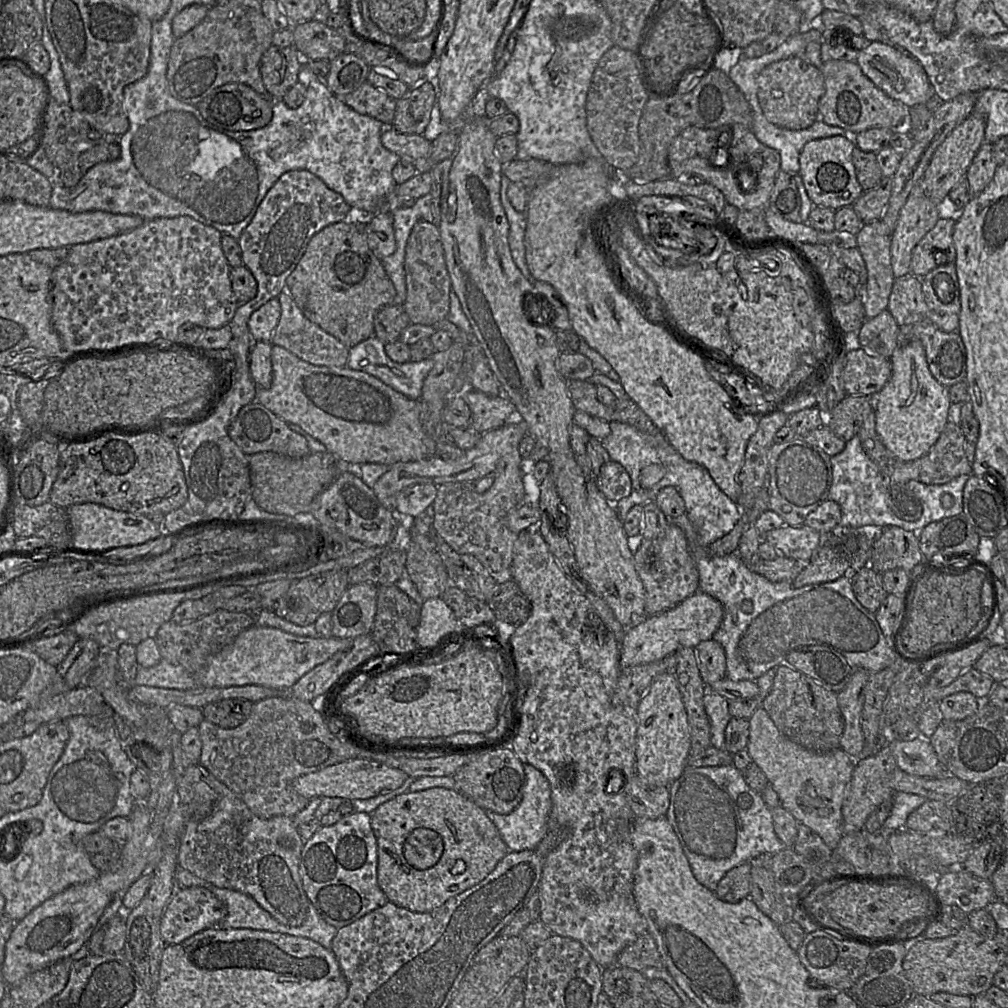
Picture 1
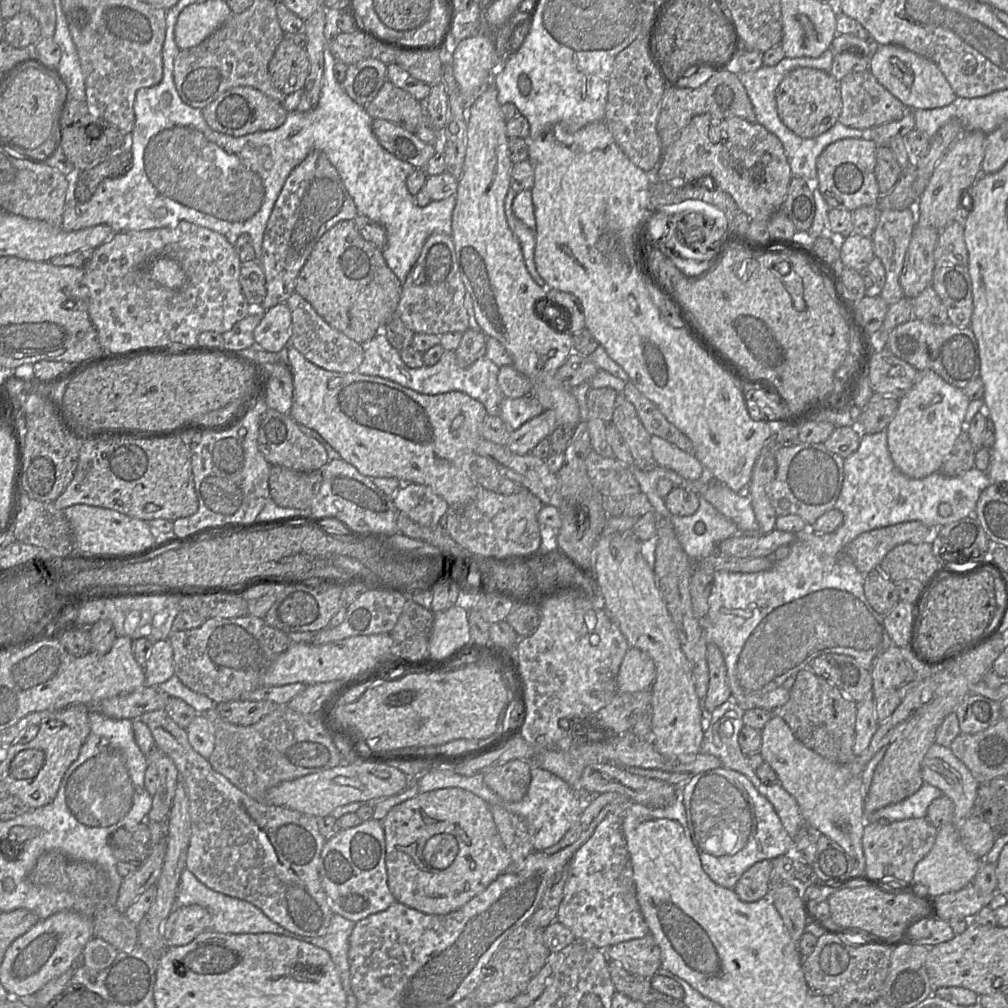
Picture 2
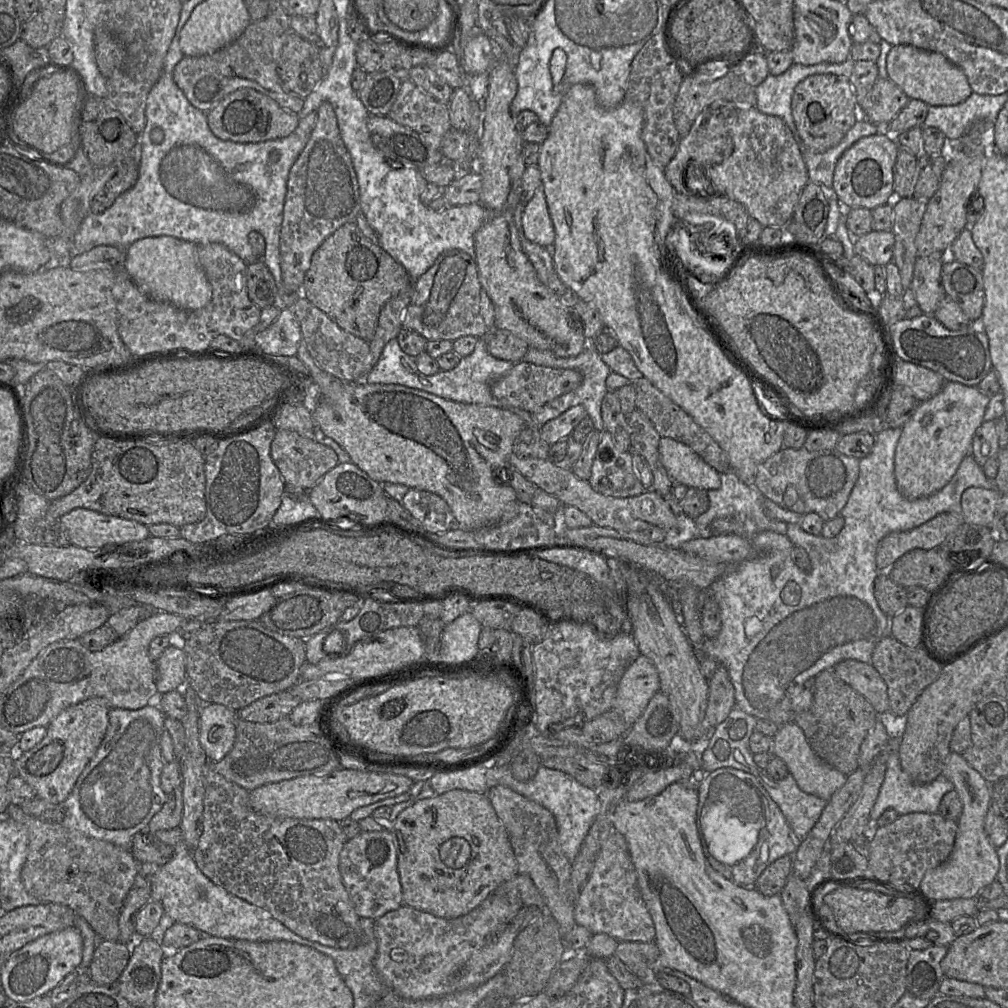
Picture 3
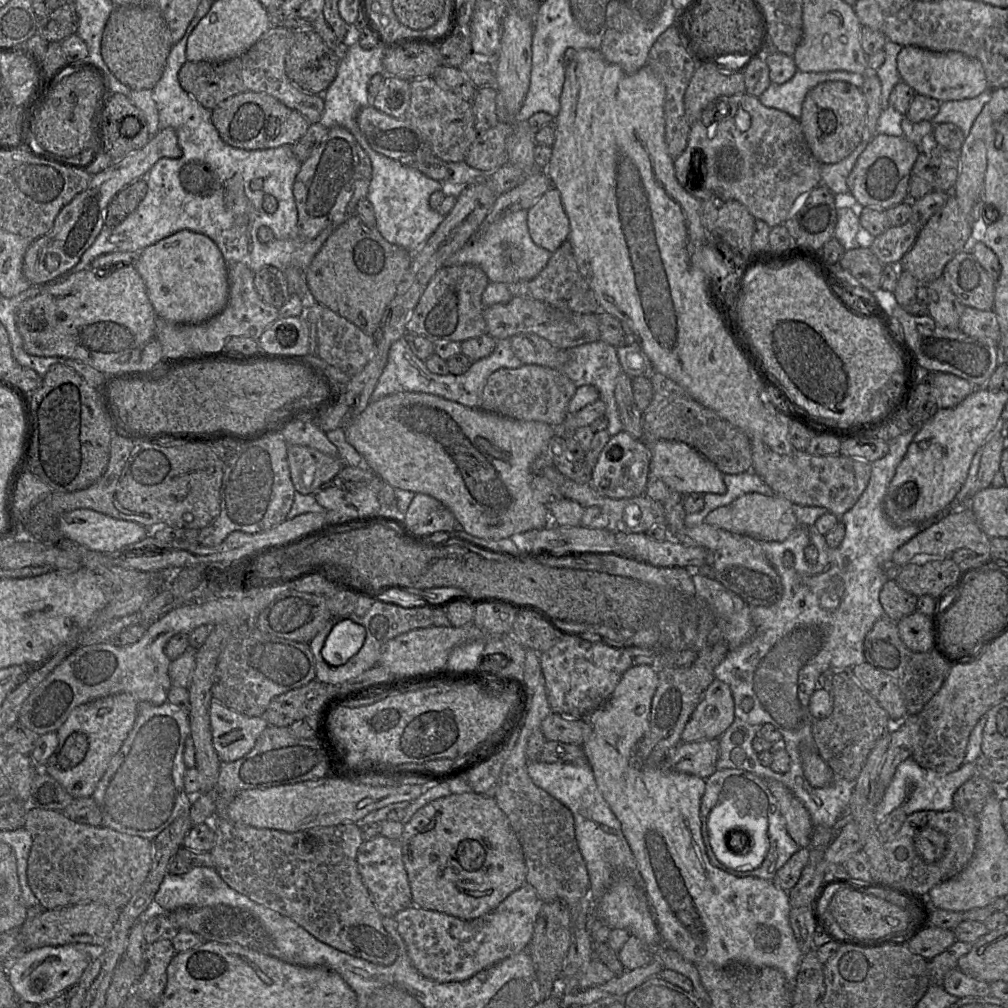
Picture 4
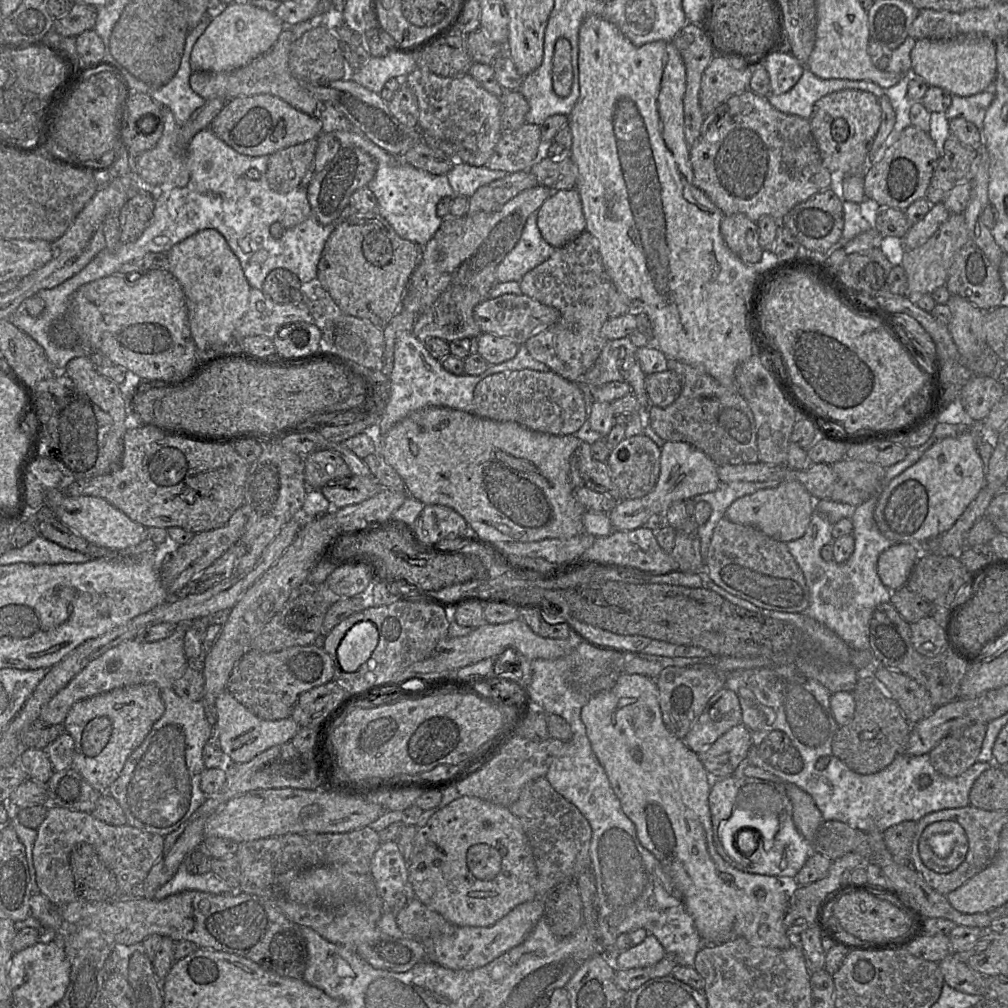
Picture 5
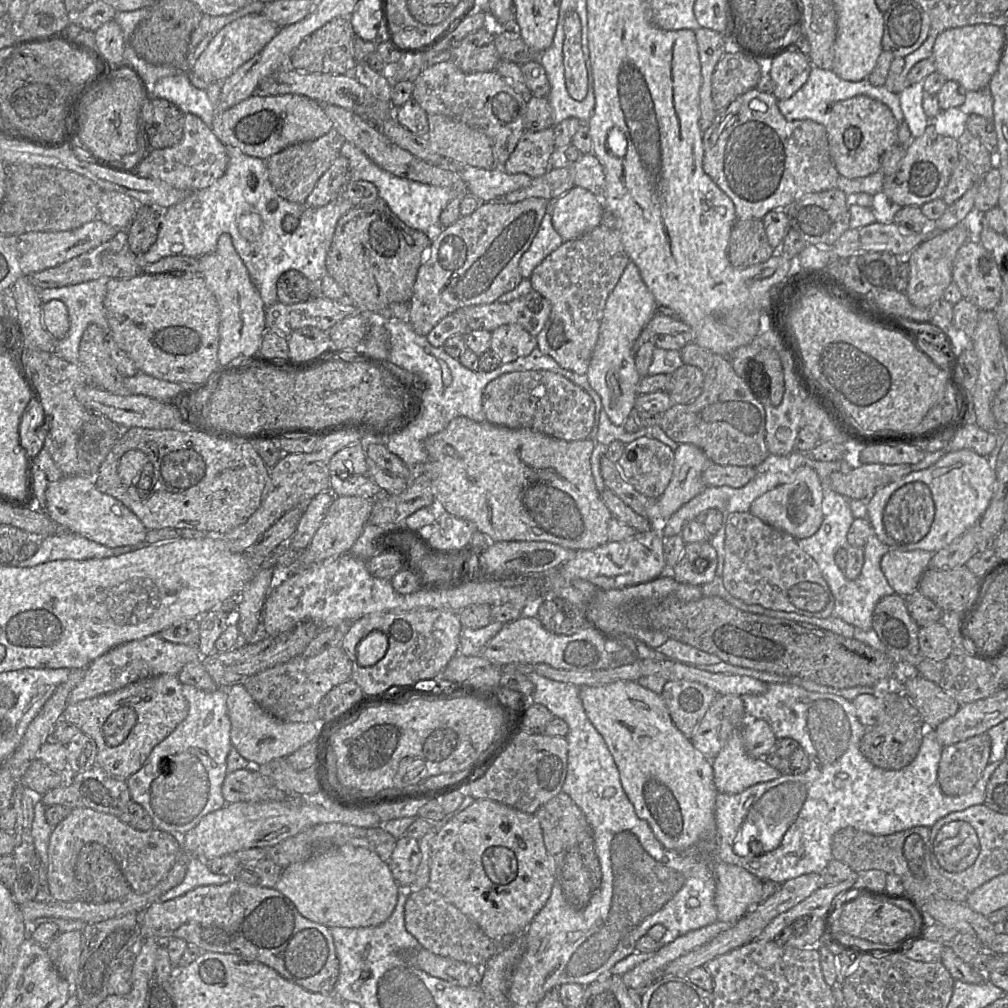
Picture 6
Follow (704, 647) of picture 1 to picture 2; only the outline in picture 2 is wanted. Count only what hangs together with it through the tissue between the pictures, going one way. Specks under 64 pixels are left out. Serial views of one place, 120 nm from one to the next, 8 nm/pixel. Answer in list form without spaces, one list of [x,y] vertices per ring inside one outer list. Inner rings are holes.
[[[708,643],[706,657],[709,668],[709,684],[703,709],[712,712],[728,701],[732,696],[732,692],[728,682],[725,660],[719,647]]]

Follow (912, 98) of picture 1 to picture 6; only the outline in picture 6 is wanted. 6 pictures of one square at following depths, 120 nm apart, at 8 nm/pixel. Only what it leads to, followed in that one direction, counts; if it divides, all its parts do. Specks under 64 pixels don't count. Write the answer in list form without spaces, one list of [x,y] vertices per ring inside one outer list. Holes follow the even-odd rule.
[[[978,24],[949,29],[935,39],[932,56],[936,72],[947,80],[961,84],[968,92],[988,87],[995,74],[1004,48],[1004,29],[994,25]]]

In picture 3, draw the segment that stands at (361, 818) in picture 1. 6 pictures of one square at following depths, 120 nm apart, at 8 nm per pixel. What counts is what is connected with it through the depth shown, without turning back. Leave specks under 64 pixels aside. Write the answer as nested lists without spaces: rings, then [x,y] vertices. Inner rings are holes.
[[[361,831],[348,839],[340,852],[339,871],[359,917],[376,920],[403,905],[395,835],[391,831]]]

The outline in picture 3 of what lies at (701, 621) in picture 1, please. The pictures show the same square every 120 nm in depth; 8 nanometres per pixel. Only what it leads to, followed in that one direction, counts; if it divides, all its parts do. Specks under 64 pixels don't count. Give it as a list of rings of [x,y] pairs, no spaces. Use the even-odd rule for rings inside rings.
[[[641,654],[620,679],[611,709],[620,713],[631,728],[658,691],[657,668],[651,659]]]

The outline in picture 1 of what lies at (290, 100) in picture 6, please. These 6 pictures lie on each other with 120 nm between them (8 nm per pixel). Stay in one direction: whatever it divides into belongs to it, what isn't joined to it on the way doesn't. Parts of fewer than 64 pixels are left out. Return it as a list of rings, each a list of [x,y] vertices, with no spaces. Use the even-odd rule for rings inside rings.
[[[229,83],[214,89],[197,105],[202,117],[213,127],[228,131],[249,131],[266,126],[273,114],[270,97],[258,94],[243,83]]]

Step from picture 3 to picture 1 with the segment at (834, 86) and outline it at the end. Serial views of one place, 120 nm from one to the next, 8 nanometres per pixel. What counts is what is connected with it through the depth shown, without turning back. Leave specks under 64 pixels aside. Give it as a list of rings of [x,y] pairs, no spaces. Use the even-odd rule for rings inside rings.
[[[799,56],[789,57],[767,65],[757,77],[758,100],[765,117],[786,129],[802,130],[818,119],[819,102],[825,93],[821,70]]]

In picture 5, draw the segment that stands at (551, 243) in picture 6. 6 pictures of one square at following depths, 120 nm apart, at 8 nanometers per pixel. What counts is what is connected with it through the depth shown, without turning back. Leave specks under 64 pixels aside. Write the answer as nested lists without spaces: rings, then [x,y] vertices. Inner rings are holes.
[[[537,212],[532,213],[525,234],[521,235],[517,245],[497,267],[498,283],[519,282],[527,272],[552,256],[555,250],[541,236],[537,226]]]

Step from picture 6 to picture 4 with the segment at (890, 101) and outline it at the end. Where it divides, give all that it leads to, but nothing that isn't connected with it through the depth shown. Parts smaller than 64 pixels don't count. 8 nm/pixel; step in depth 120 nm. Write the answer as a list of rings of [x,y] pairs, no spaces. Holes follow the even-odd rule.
[[[798,70],[783,84],[770,83],[758,98],[764,106],[781,110],[799,120],[807,93],[819,83],[827,81],[843,81],[861,88],[864,75],[846,71],[802,72]]]

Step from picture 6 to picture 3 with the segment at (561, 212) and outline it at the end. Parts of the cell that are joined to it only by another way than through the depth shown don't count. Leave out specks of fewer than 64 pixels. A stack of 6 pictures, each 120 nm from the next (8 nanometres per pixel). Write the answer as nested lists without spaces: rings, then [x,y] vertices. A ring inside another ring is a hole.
[[[542,187],[538,188],[532,199],[525,204],[521,223],[528,240],[546,248],[552,247],[555,240],[555,229]]]

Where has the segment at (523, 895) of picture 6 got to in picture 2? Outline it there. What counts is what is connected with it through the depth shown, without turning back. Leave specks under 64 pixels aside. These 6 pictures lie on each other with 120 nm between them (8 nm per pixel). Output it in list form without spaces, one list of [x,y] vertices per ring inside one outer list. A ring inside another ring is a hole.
[[[443,788],[418,793],[416,796],[392,807],[381,822],[385,833],[385,863],[389,890],[396,902],[424,914],[445,915],[458,910],[473,897],[483,892],[512,863],[511,856],[498,833],[490,805],[477,795],[461,788]]]

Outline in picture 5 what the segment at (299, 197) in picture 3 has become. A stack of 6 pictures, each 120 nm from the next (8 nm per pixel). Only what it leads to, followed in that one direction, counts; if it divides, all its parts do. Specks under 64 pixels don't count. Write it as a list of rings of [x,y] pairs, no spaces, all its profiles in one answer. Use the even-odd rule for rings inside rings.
[[[341,147],[307,186],[311,215],[322,225],[332,223],[349,205],[351,195],[359,188],[368,186],[375,175],[376,165],[375,160],[360,148]]]

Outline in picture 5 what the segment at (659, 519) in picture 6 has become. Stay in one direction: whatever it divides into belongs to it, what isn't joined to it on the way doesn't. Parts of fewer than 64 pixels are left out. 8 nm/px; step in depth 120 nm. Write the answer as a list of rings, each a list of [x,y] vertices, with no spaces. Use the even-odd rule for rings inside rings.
[[[665,441],[660,449],[660,474],[656,485],[641,498],[622,499],[617,503],[608,513],[614,530],[634,530],[643,527],[651,516],[664,515],[672,503],[712,492],[718,487],[718,466],[702,450],[681,441]]]

